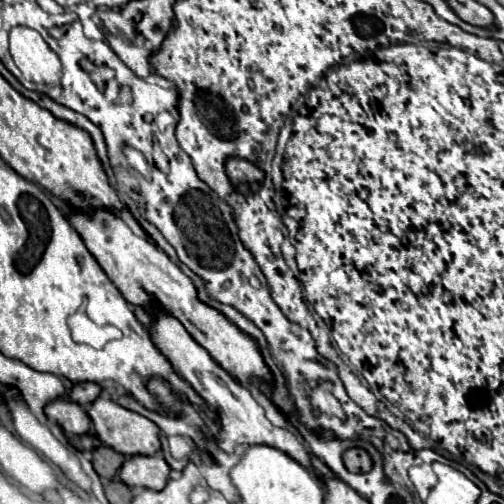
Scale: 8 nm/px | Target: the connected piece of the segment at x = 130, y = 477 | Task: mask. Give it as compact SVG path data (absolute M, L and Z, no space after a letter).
M136 455L128 457L120 469L120 479L128 487L146 487L162 491L168 483L170 467L162 455Z

